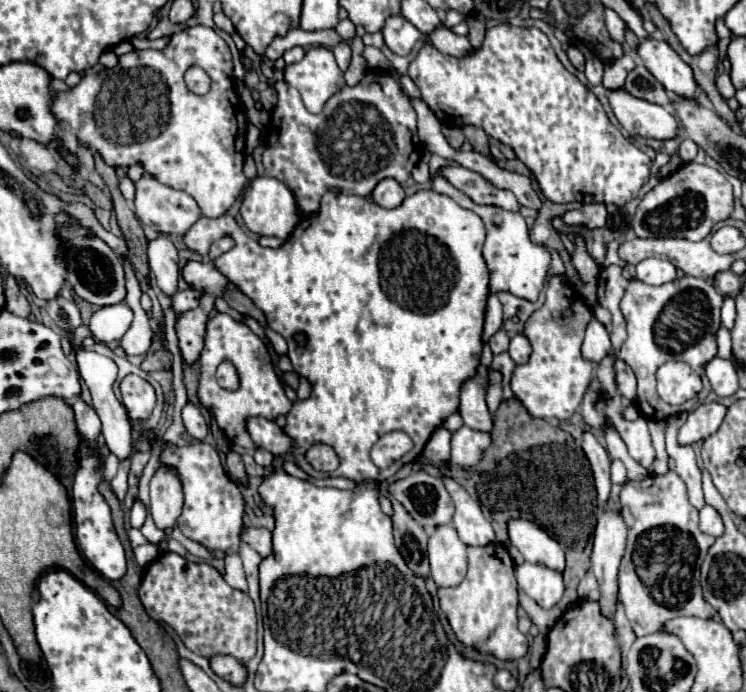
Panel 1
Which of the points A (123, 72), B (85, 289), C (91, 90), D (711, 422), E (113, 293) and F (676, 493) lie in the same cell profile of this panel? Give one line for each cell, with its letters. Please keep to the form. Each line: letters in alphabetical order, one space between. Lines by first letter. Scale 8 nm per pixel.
A C
B E
D
F

